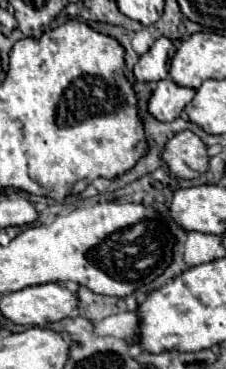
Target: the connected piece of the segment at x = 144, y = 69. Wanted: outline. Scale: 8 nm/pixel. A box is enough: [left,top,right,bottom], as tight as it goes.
[133,38,175,82]

